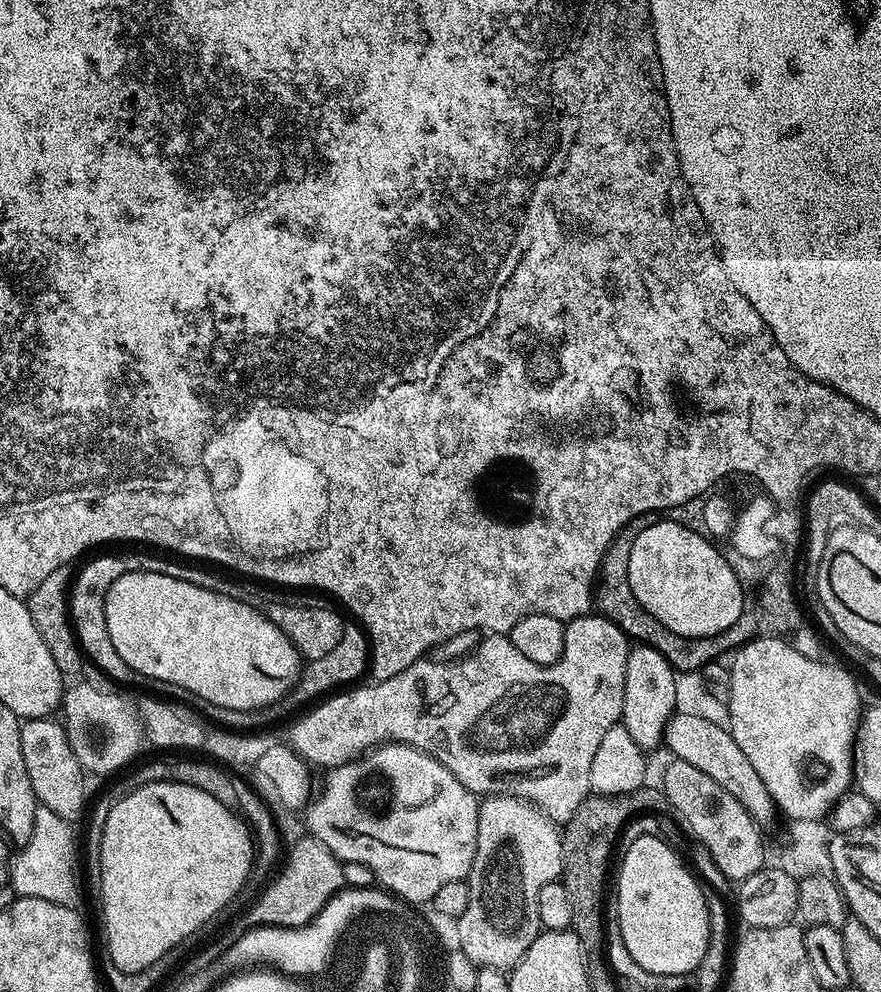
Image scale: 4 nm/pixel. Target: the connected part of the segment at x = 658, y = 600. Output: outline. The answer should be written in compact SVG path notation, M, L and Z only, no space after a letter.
M658 518L635 538L628 574L634 598L674 634L717 635L732 627L746 610L745 585L730 570L715 543L667 518Z

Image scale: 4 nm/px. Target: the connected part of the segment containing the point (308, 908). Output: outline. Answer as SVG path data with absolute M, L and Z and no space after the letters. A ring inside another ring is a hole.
M305 835L303 839L297 839L287 849L286 859L283 861L284 869L282 869L282 864L279 871L267 881L268 889L257 898L256 905L245 916L238 917L213 944L206 945L197 956L192 956L185 962L184 970L182 970L184 976L193 976L198 974L198 970L206 970L253 926L301 928L303 924L309 924L323 909L320 904L320 890L339 892L345 887L342 861L333 852L326 850L326 846L322 846L322 842L318 842L314 837ZM287 856L288 861L286 861Z

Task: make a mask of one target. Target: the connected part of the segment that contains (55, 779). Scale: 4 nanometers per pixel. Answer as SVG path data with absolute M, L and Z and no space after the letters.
M46 716L25 720L20 726L20 737L22 762L26 762L26 775L30 777L30 786L34 786L37 805L46 810L54 810L58 818L76 822L83 812L85 815L86 805L89 803L88 792L84 789L86 773L78 758L74 758L74 750L70 750L63 723Z

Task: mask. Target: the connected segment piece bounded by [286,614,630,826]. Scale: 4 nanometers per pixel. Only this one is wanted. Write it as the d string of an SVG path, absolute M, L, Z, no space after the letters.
M589 614L579 616L567 621L564 625L564 649L553 664L539 664L530 662L519 650L514 650L511 639L504 634L488 634L483 637L475 648L468 655L459 658L448 658L432 660L425 658L415 660L406 670L394 674L394 678L376 680L372 684L364 684L361 688L352 688L349 692L337 691L327 698L321 699L315 706L309 707L308 713L297 715L291 721L292 729L288 732L287 743L290 747L309 765L317 764L321 770L337 768L346 762L356 760L370 751L371 748L378 748L381 744L409 744L442 762L466 790L473 792L478 798L489 796L517 796L519 800L527 800L529 804L535 804L540 811L545 812L553 824L563 826L570 818L574 818L574 810L582 806L582 802L590 795L590 766L594 762L594 753L598 751L598 745L615 724L621 723L622 702L624 701L624 687L626 686L626 662L630 651L630 640L624 635L615 622L608 620L601 614Z

